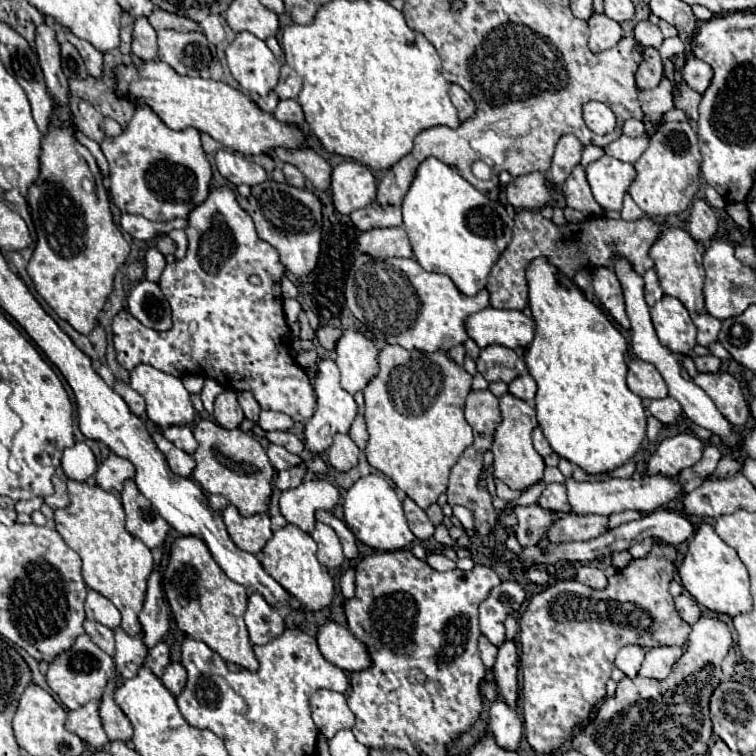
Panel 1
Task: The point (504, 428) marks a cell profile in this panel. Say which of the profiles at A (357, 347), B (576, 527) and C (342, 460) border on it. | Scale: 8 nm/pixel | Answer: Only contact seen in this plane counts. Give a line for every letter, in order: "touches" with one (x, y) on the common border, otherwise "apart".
A: apart
B: apart
C: apart

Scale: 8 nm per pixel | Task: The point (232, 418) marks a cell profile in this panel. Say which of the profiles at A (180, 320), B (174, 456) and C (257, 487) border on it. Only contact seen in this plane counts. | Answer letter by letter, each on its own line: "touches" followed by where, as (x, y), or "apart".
A: touches (230, 389)
B: apart
C: touches (225, 427)

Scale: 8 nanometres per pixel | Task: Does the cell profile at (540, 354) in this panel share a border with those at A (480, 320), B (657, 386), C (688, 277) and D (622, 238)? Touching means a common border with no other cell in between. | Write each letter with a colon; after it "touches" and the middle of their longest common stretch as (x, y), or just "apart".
A: touches (535, 333)
B: touches (627, 384)
C: apart
D: touches (547, 263)

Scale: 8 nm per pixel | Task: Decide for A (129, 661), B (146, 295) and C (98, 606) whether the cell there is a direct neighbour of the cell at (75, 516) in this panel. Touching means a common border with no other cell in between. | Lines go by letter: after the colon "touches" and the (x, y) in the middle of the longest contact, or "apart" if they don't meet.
A: touches (129, 633)
B: apart
C: touches (109, 601)

